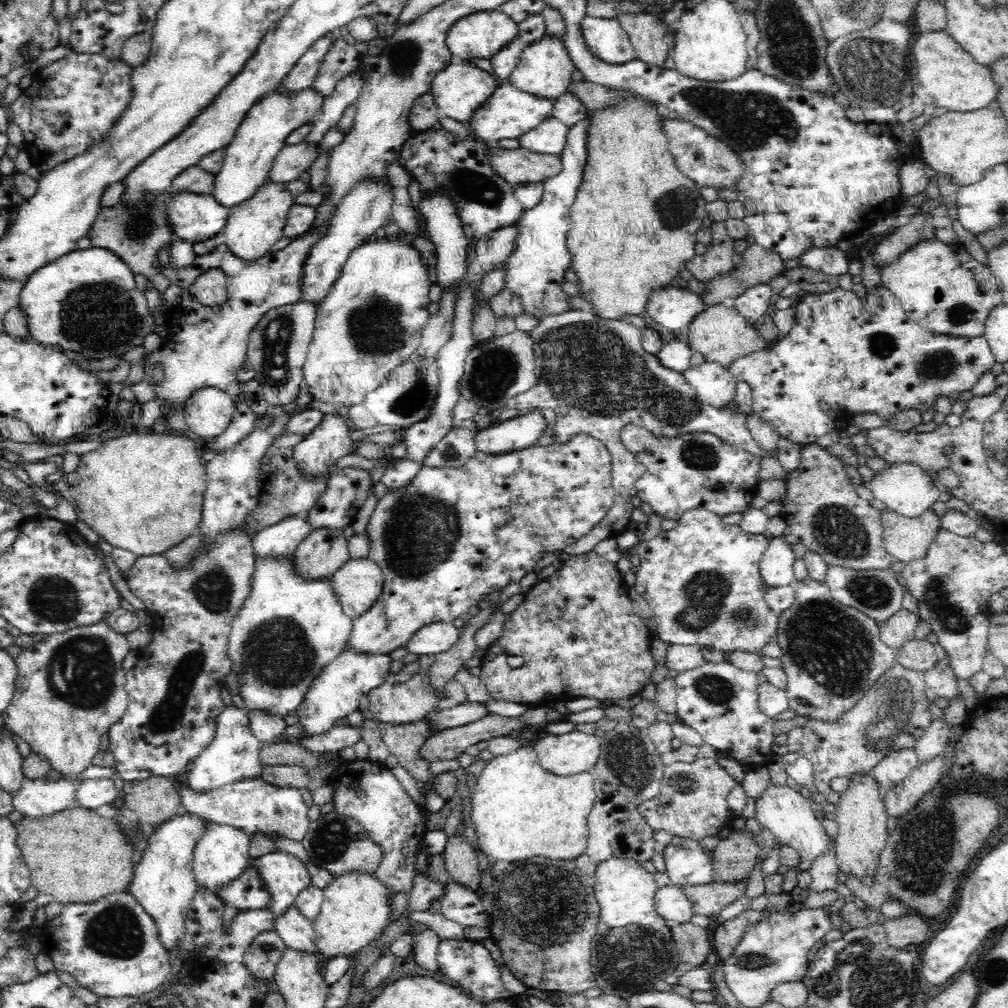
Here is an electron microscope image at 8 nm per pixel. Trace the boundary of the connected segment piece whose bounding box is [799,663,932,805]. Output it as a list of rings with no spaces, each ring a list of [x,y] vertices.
[[[900,663],[894,664],[884,675],[874,683],[874,702],[857,702],[850,710],[847,710],[838,720],[826,722],[810,719],[804,724],[803,736],[799,740],[802,754],[813,766],[814,784],[818,787],[818,792],[824,794],[830,804],[840,802],[840,793],[836,793],[830,787],[832,778],[852,778],[854,774],[866,774],[871,769],[892,752],[902,750],[902,748],[914,749],[916,738],[928,730],[932,724],[932,714],[930,713],[930,702],[926,698],[925,690],[927,684],[924,674],[916,670],[909,670]]]

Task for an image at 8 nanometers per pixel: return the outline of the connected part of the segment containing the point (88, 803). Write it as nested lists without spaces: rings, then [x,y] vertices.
[[[110,778],[84,779],[79,781],[76,800],[82,808],[96,810],[104,804],[112,804],[118,792]]]

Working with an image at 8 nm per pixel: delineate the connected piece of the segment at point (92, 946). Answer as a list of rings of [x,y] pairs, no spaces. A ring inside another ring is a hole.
[[[112,893],[100,901],[64,905],[64,912],[39,929],[42,952],[49,955],[56,972],[68,972],[76,979],[77,986],[87,988],[96,996],[110,998],[139,997],[160,988],[172,972],[168,951],[160,943],[156,921],[128,893]]]

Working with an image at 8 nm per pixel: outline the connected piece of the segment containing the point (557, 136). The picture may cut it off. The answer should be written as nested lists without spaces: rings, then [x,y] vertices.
[[[553,116],[522,134],[519,143],[522,149],[538,154],[561,154],[566,146],[569,126]]]

